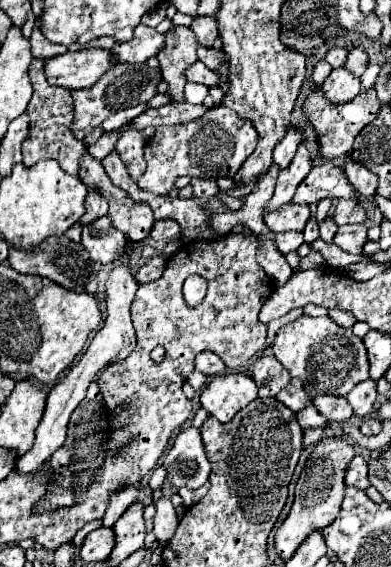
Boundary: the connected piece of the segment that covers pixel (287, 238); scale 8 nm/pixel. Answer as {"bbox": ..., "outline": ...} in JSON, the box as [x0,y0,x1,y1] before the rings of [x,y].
{"bbox":[274,232,304,254],"outline":[[[280,232],[280,234],[276,234],[276,242],[274,244],[282,254],[288,254],[288,252],[296,250],[302,242],[304,242],[302,232]]]}

